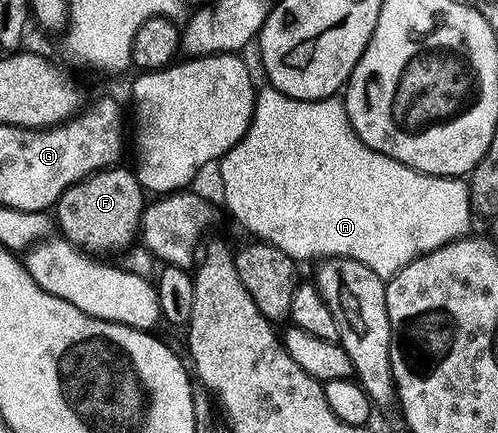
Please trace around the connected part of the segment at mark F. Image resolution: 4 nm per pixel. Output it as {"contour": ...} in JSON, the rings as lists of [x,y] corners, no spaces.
{"contour":[[[124,165],[106,167],[72,183],[70,189],[62,193],[54,208],[54,223],[69,243],[75,243],[85,253],[104,257],[107,251],[120,251],[130,246],[132,239],[134,243],[145,206],[146,191],[136,179],[135,170],[128,168],[127,171]]]}

